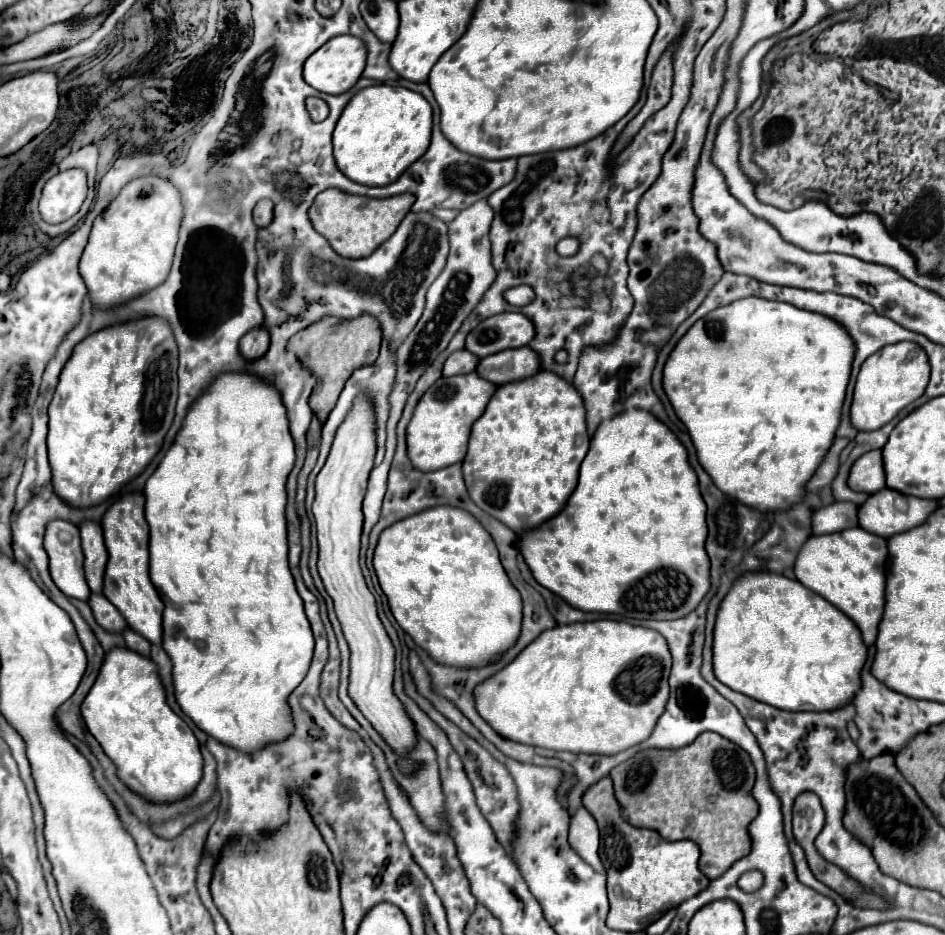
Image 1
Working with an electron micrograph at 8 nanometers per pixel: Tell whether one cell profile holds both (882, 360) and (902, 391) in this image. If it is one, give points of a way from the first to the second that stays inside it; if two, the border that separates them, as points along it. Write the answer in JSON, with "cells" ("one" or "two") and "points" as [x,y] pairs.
{"cells":"one","points":[[897,390]]}

